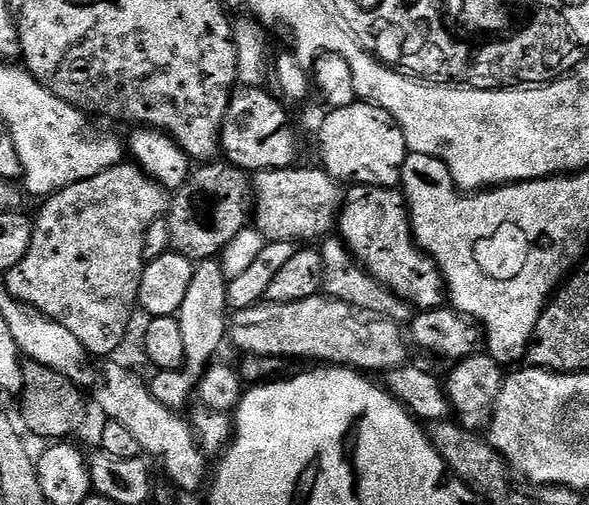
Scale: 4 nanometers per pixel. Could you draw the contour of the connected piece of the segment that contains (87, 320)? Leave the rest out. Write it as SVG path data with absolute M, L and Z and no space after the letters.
M121 162L116 164L110 170L102 174L94 174L94 178L86 178L82 182L74 182L62 190L58 190L43 201L40 213L34 216L32 220L32 237L30 238L30 250L26 250L26 258L18 262L10 271L3 273L2 282L8 287L8 293L14 297L19 304L24 304L35 312L41 312L43 316L49 316L54 322L66 326L78 342L88 351L89 357L108 356L111 352L116 352L120 348L120 343L128 336L128 327L132 324L132 311L137 311L138 301L140 299L140 283L144 273L144 235L148 227L156 220L165 219L170 207L169 189L157 184L152 177L148 176L142 169L132 162Z

